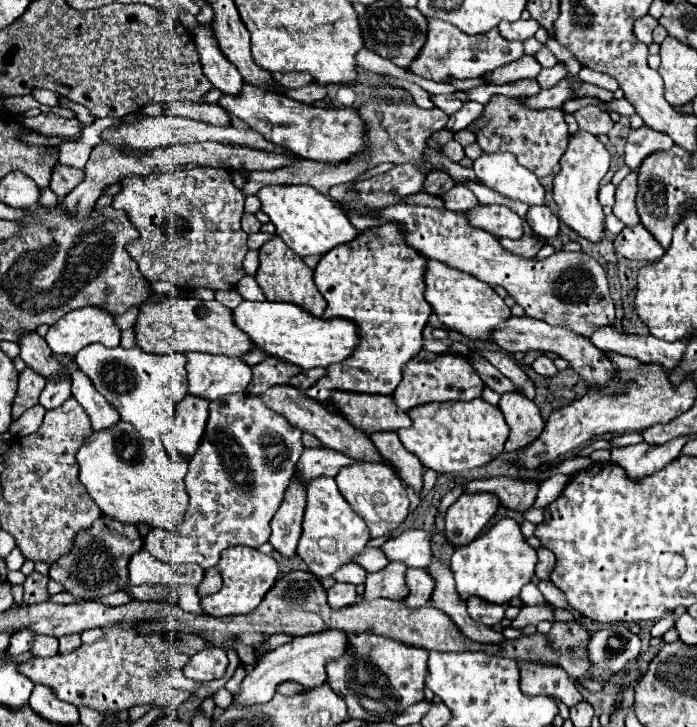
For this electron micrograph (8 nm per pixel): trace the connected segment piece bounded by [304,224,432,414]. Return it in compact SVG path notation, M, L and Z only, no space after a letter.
M384 224L372 232L362 232L350 244L340 244L332 252L324 254L314 270L314 284L328 302L322 318L346 318L358 326L360 342L356 350L342 362L330 364L326 374L304 392L306 398L318 400L328 412L340 414L334 406L332 392L356 392L356 394L392 394L402 380L402 366L422 350L422 330L432 314L432 306L424 300L424 268L426 258L410 246L404 246L400 226Z

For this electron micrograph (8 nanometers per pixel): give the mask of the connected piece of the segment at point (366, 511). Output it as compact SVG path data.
M354 462L348 468L342 468L334 478L340 494L352 506L352 510L366 522L370 538L380 538L396 530L408 518L408 496L402 480L388 468L378 462Z

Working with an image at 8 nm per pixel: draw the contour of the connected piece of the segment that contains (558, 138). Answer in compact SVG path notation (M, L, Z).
M494 96L486 106L482 116L486 118L486 126L484 128L472 128L468 126L468 130L472 130L478 136L478 144L482 146L484 152L512 152L518 162L528 168L532 174L536 174L538 178L544 176L556 176L560 172L560 156L566 152L568 148L568 124L564 122L564 114L558 108L550 108L544 112L532 112L528 108L524 108L524 104L520 104L522 98L506 98L506 96Z

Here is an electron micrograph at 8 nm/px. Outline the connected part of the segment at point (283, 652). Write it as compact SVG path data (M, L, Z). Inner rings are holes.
M324 630L318 634L310 634L310 636L302 636L302 638L294 638L292 642L266 652L258 666L246 674L246 678L242 680L240 686L240 694L234 698L234 704L240 706L250 706L250 704L264 704L268 700L272 700L272 696L276 694L276 686L280 682L286 680L294 680L306 688L316 688L322 686L326 680L326 672L324 672L324 664L328 660L336 660L338 656L344 654L344 648L348 646L348 634L340 632L340 630Z

